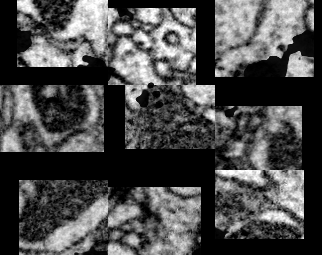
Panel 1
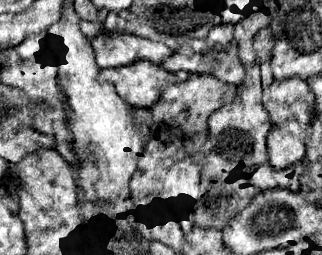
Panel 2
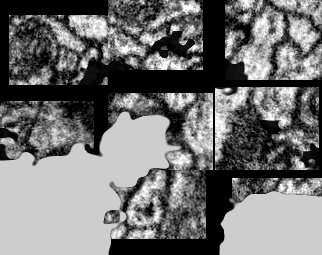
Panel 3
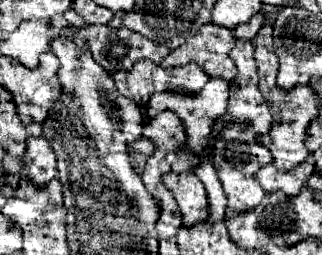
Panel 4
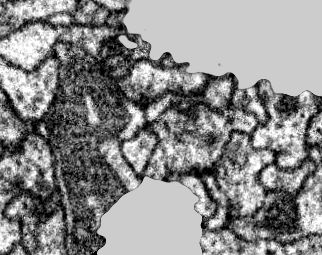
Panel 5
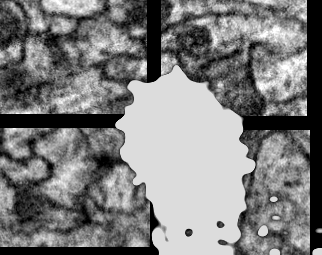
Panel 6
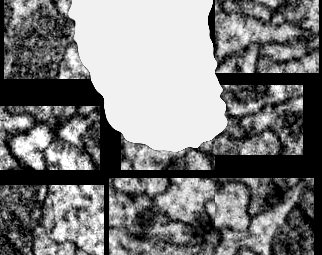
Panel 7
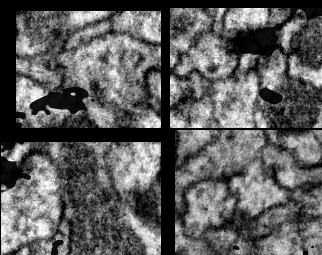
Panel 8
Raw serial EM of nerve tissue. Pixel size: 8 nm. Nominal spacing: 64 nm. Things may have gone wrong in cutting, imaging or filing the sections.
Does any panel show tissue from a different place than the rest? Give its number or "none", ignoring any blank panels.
1

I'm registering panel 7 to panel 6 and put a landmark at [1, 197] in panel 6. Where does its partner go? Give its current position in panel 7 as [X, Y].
[119, 212]

